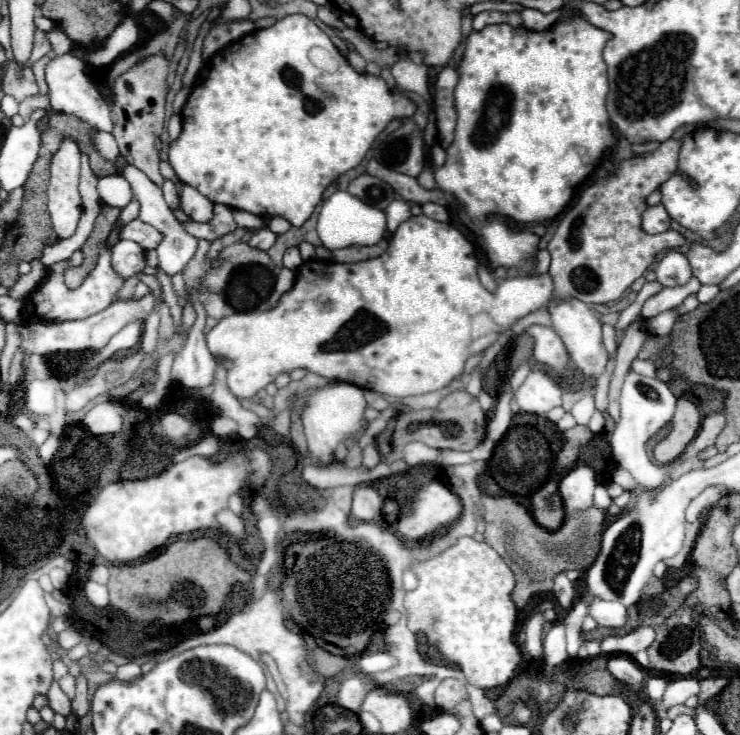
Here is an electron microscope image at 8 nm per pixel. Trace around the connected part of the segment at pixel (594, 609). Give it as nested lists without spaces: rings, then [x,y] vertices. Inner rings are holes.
[[[592,600],[590,616],[604,628],[622,628],[628,618],[626,606],[620,602],[606,602],[606,600]]]

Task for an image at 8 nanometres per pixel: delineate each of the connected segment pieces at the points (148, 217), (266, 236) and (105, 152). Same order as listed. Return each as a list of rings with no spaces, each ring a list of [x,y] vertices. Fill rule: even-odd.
[[[128,164],[128,166],[124,168],[122,176],[130,182],[132,192],[134,192],[134,198],[140,202],[140,220],[146,222],[146,224],[150,224],[150,226],[154,226],[154,228],[164,236],[162,242],[160,242],[158,248],[156,248],[158,260],[160,260],[158,266],[160,266],[168,276],[178,274],[178,272],[188,264],[188,260],[196,254],[198,240],[184,230],[182,222],[178,222],[178,220],[174,218],[174,214],[170,212],[170,208],[166,206],[166,202],[164,202],[164,198],[162,198],[162,190],[160,190],[156,184],[152,184],[144,172],[140,172],[138,168],[134,168],[134,166]]]
[[[262,226],[258,232],[252,234],[248,246],[250,248],[256,248],[256,250],[268,250],[274,244],[274,240],[276,240],[276,234],[270,232],[266,226]]]
[[[96,132],[94,146],[100,150],[100,154],[102,154],[104,158],[108,158],[108,160],[112,160],[112,162],[114,162],[114,160],[118,158],[118,154],[120,154],[114,136],[108,134],[108,132]]]

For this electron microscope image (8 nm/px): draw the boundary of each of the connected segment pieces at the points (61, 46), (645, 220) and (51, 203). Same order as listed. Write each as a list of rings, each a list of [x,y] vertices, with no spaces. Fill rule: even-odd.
[[[58,28],[50,30],[46,36],[48,36],[48,42],[50,42],[54,54],[66,54],[66,52],[72,50],[72,42],[70,42],[70,38],[68,38],[64,32],[60,32]]]
[[[652,206],[652,208],[646,208],[644,216],[642,216],[642,228],[644,232],[648,234],[660,234],[660,232],[666,232],[670,228],[670,216],[666,214],[664,206]]]
[[[66,136],[52,158],[50,164],[50,184],[48,184],[48,212],[52,218],[52,228],[58,238],[70,238],[76,232],[80,214],[82,214],[82,200],[78,194],[78,180],[80,180],[80,148],[78,144]]]

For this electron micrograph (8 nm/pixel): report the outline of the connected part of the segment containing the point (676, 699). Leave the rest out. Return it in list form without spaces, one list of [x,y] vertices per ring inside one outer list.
[[[696,676],[672,680],[668,690],[666,690],[666,694],[664,694],[664,698],[654,702],[654,710],[656,712],[664,712],[668,706],[684,704],[690,696],[698,696],[700,694],[700,686],[702,686],[702,680],[696,678]]]

